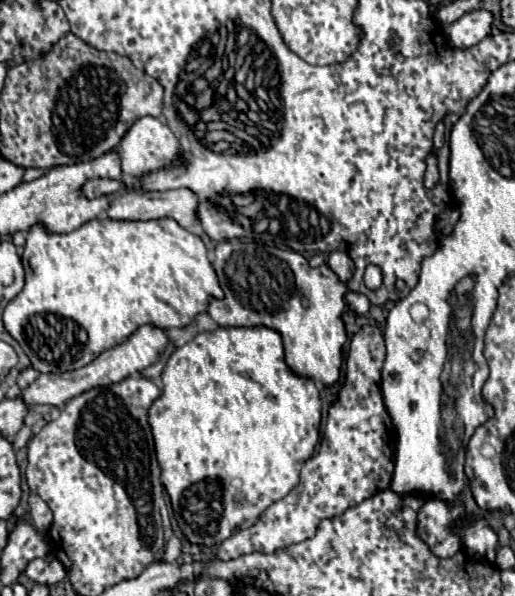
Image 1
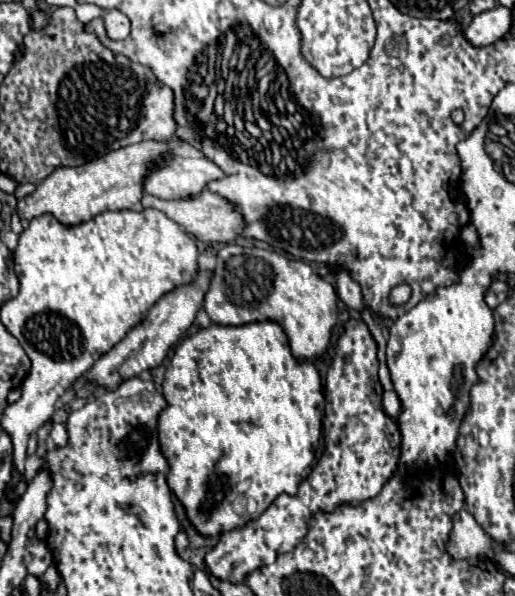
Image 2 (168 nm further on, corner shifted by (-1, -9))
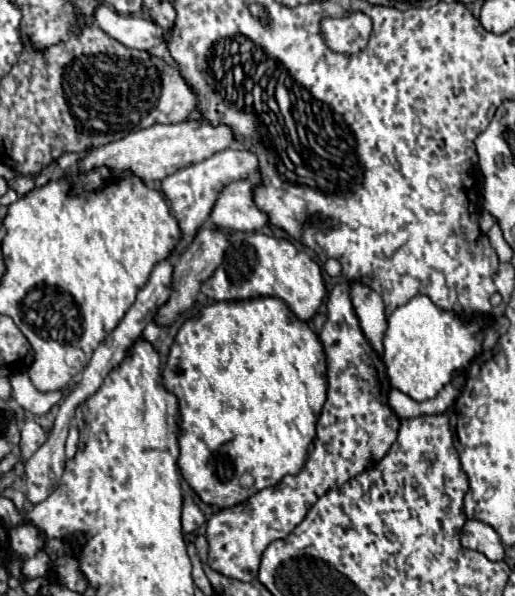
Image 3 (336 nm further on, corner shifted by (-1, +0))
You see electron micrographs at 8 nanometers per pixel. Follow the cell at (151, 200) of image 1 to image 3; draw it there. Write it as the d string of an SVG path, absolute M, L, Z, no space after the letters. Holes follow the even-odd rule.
M239 179L225 185L211 209L209 223L223 231L257 231L267 225L267 215L253 203L253 181Z

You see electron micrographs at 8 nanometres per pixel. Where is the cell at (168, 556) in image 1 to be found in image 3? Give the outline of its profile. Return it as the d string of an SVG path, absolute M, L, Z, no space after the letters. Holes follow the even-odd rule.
M185 497L181 523L183 523L183 533L193 533L199 525L203 525L203 523L205 523L203 513L199 511L199 507L193 503L193 499L191 499L191 497Z

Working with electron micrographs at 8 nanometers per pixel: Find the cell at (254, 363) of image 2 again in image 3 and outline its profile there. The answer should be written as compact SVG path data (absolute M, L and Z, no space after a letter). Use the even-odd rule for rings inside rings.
M259 297L259 299L249 299L249 301L221 301L221 303L213 303L207 305L203 311L199 311L199 315L187 319L183 323L183 327L179 329L167 363L163 367L163 385L167 391L171 391L177 401L179 401L179 449L181 455L177 459L179 471L183 475L183 479L191 485L191 489L199 495L199 499L207 505L215 505L219 509L227 509L239 503L245 503L249 497L253 497L255 493L259 493L265 487L273 487L277 485L285 475L297 475L307 459L307 447L313 443L315 439L315 425L321 413L321 407L325 403L325 393L327 393L327 377L325 377L325 353L321 347L319 337L311 331L311 327L303 321L299 321L281 299L275 297ZM243 475L251 475L253 477L253 485L251 487L243 487L241 477Z

